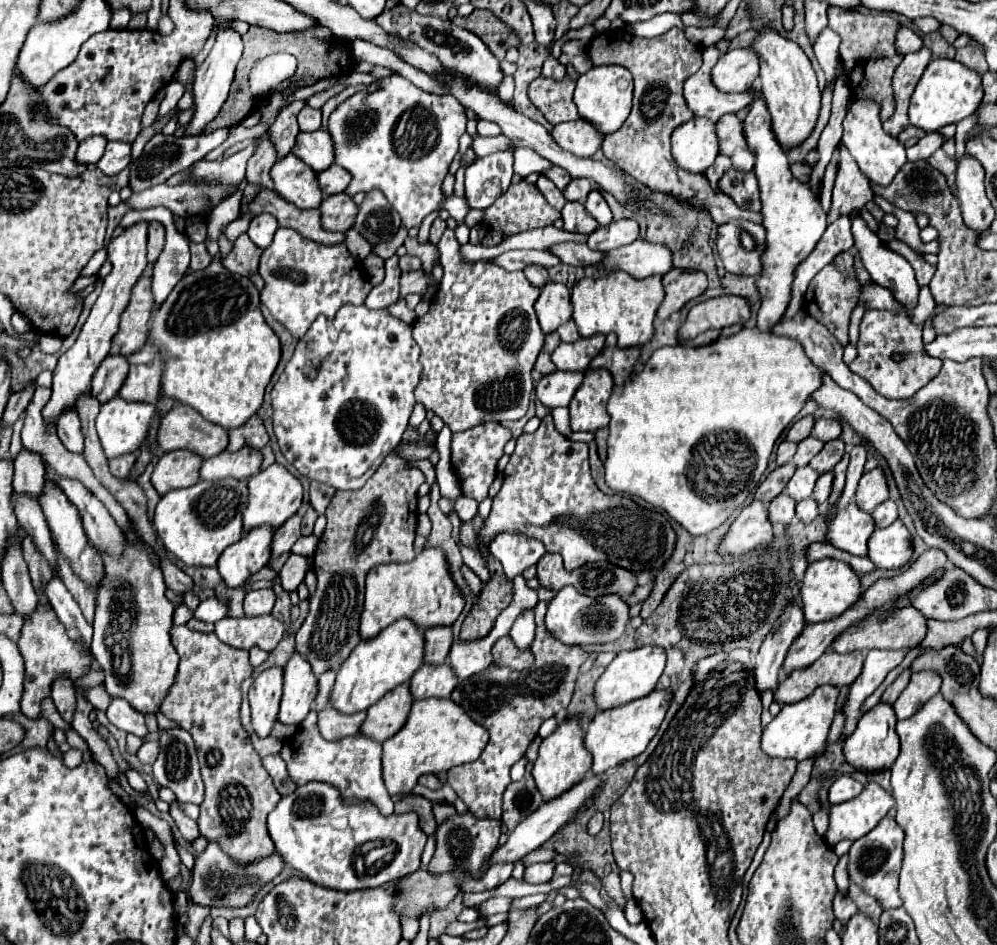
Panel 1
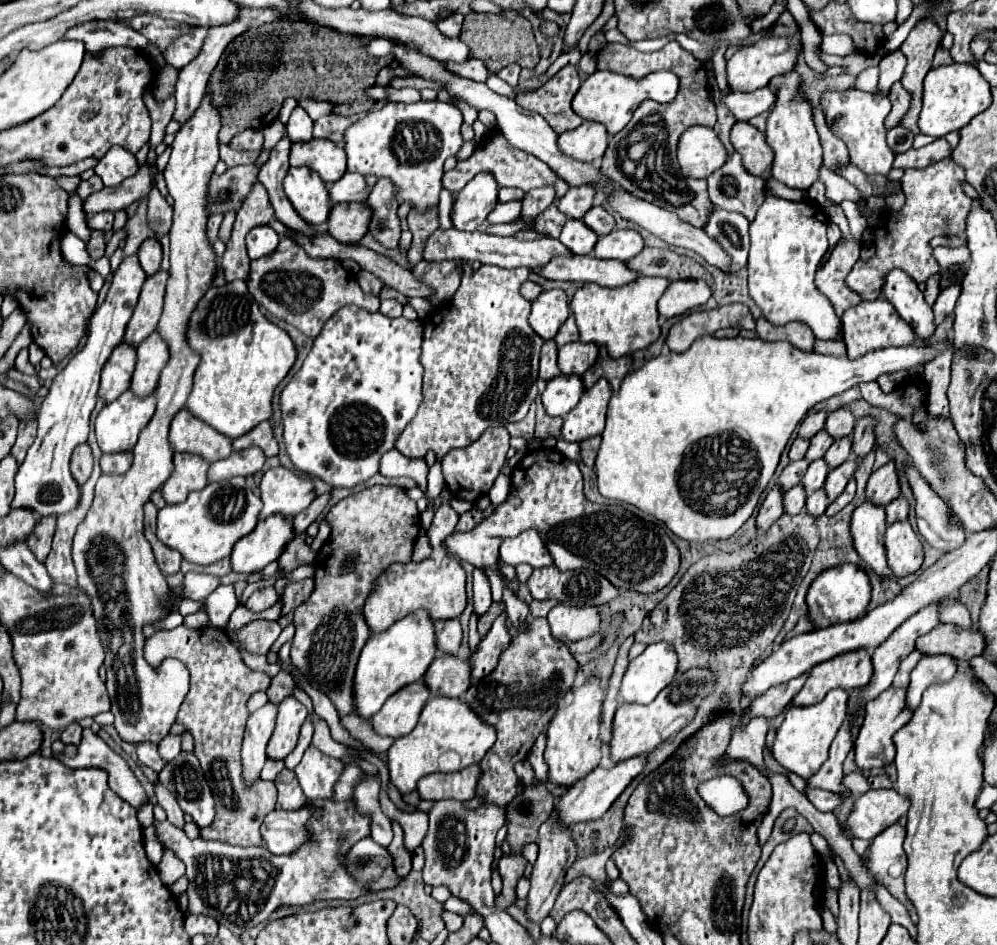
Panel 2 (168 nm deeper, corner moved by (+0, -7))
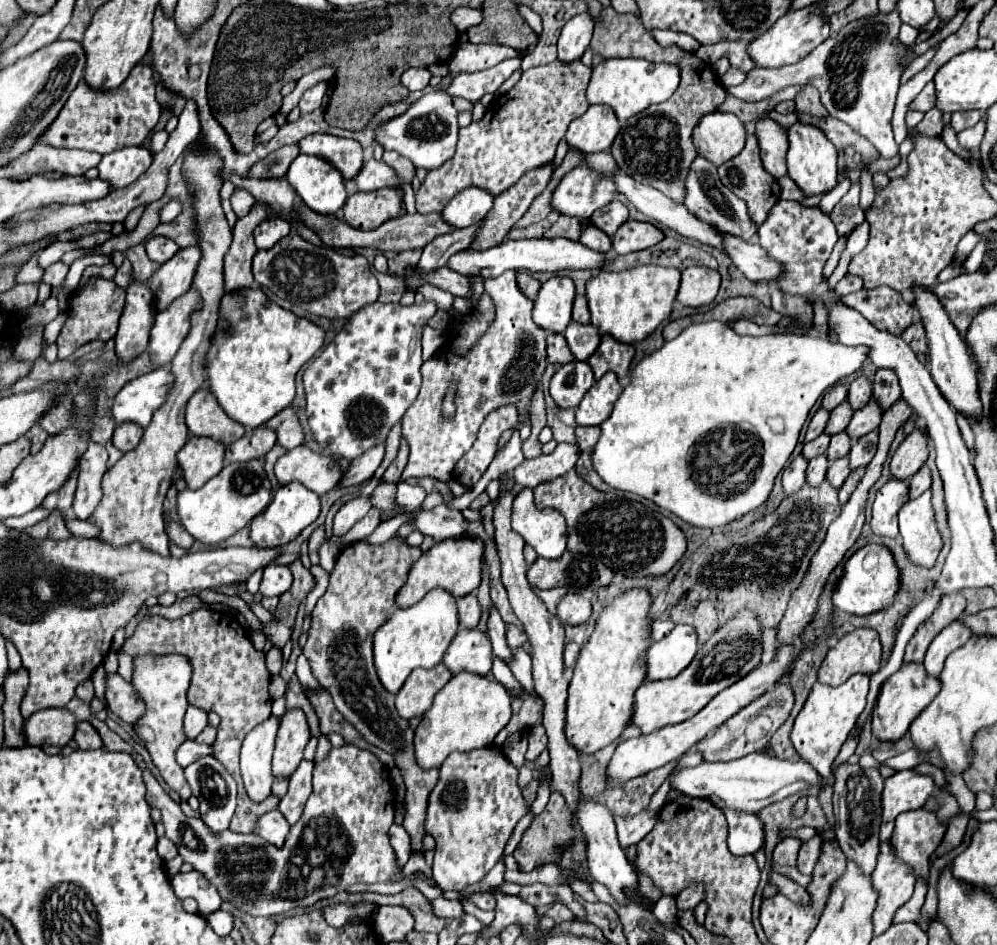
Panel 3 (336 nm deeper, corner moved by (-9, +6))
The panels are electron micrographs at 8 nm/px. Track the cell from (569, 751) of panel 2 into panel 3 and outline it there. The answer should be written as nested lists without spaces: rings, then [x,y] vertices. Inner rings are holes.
[[[633,589],[619,595],[597,619],[597,627],[587,645],[579,651],[573,679],[569,683],[569,699],[567,699],[567,717],[565,717],[565,737],[571,747],[579,753],[595,753],[607,747],[613,739],[617,739],[623,727],[631,721],[633,713],[633,693],[645,679],[645,669],[641,661],[643,651],[649,647],[649,593],[645,589]]]

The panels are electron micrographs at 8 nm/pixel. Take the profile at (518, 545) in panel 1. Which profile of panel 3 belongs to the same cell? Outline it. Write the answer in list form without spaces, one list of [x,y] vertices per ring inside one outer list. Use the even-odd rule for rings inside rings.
[[[531,489],[517,493],[511,513],[511,529],[531,545],[539,557],[559,559],[565,551],[567,529],[559,511],[537,509]]]

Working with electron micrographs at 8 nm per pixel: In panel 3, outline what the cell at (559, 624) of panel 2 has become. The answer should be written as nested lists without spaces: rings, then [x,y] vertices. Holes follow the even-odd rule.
[[[567,593],[557,603],[557,617],[567,625],[581,625],[591,617],[591,603],[577,593]]]

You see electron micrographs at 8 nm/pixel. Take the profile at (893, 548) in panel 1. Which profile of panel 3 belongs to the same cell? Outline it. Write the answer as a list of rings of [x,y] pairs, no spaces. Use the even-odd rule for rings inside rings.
[[[925,491],[913,501],[907,501],[899,509],[899,533],[911,563],[933,567],[943,541],[933,521],[931,491]]]

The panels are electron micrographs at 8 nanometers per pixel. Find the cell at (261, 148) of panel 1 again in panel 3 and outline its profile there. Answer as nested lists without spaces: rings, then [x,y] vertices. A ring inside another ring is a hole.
[[[253,207],[249,215],[237,219],[233,227],[233,243],[225,255],[225,291],[235,291],[241,287],[253,287],[251,259],[257,253],[257,247],[251,239],[255,227],[263,223],[263,207]]]

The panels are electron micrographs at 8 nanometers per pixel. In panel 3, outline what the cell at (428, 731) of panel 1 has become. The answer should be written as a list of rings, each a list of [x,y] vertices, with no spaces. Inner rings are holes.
[[[457,673],[443,689],[439,689],[433,705],[415,729],[415,759],[419,767],[433,769],[441,767],[445,757],[453,751],[467,753],[471,749],[489,747],[509,719],[511,697],[501,683],[475,673]]]

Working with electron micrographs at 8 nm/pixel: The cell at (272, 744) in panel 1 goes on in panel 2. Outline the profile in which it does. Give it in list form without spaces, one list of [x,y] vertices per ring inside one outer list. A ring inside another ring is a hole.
[[[268,760],[264,770],[262,770],[262,780],[274,780],[278,776],[278,772],[284,768],[284,762],[276,762],[276,760]]]

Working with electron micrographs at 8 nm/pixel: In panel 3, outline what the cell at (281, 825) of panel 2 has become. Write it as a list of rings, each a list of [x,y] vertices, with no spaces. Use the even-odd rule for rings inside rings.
[[[273,809],[265,815],[261,815],[261,819],[257,821],[257,827],[255,827],[255,833],[273,845],[283,845],[287,831],[289,831],[289,823],[287,823],[287,819],[283,819],[279,809]]]

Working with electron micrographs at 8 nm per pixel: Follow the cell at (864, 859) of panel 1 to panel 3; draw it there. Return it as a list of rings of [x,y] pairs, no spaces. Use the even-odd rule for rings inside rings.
[[[925,809],[905,811],[897,815],[891,837],[895,857],[911,867],[911,873],[929,881],[929,857],[943,841],[945,827],[939,825],[935,815]]]

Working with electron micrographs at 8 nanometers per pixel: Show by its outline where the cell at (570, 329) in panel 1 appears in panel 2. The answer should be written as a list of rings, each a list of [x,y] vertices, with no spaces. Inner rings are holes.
[[[570,314],[568,320],[560,326],[560,330],[558,330],[558,334],[556,334],[554,340],[556,340],[558,346],[564,346],[564,344],[570,344],[570,342],[576,342],[576,340],[578,340],[578,326],[576,326],[572,314]]]

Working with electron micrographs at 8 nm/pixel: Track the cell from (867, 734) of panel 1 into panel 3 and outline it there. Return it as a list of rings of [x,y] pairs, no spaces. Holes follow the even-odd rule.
[[[917,663],[903,665],[879,689],[879,697],[871,715],[873,737],[881,743],[889,743],[889,741],[895,743],[897,739],[901,739],[907,733],[909,723],[935,699],[937,693],[939,693],[939,679],[927,677],[923,665],[917,665]]]

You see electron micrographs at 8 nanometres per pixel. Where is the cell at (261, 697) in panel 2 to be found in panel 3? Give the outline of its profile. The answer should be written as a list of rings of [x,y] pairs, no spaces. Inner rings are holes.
[[[272,675],[269,684],[269,694],[272,700],[282,697],[286,691],[287,684],[280,675]]]

